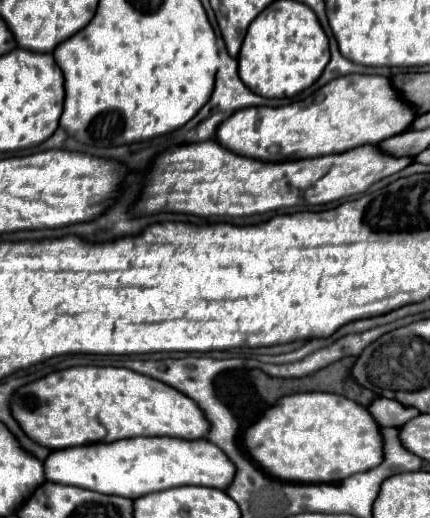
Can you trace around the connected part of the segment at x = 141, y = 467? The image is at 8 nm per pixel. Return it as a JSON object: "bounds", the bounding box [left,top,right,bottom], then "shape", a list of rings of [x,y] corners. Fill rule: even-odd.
{"bounds":[45,438,233,500],"shape":[[[129,438],[113,444],[55,450],[45,460],[45,476],[51,482],[137,500],[151,492],[187,484],[223,490],[233,482],[233,464],[229,464],[229,458],[225,458],[221,448],[207,440],[187,442],[179,438]]]}

